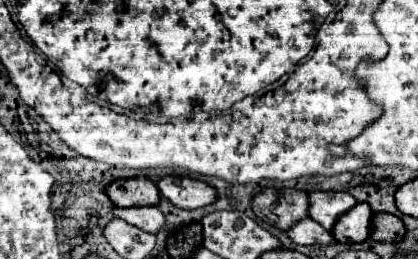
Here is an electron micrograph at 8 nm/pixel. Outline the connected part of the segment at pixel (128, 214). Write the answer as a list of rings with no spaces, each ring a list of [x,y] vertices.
[[[144,206],[144,208],[114,208],[114,216],[126,220],[150,234],[160,232],[166,226],[166,216],[158,206]]]

